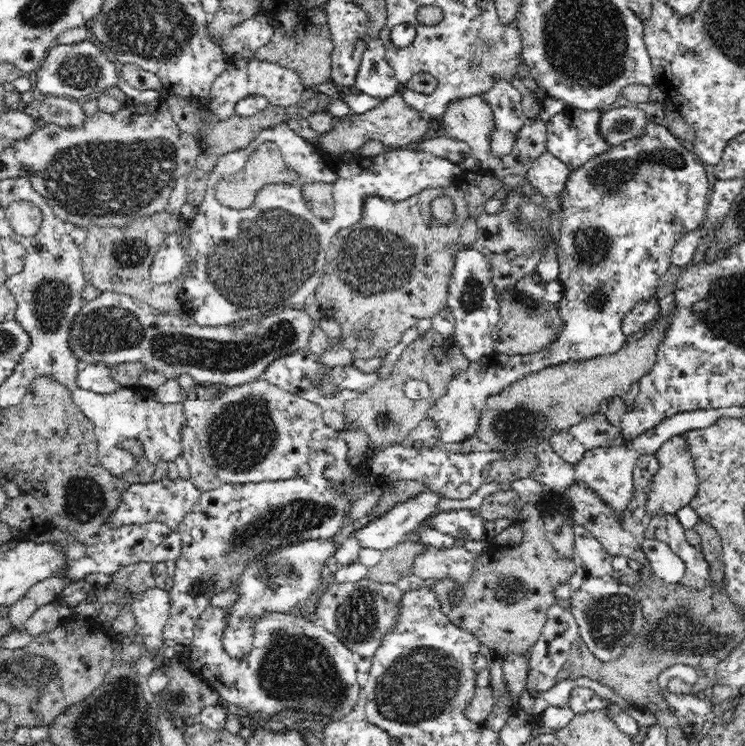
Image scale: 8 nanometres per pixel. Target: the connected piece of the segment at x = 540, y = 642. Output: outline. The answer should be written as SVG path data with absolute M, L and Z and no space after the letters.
M558 604L548 609L546 622L539 639L534 643L532 668L530 668L530 689L535 691L551 690L556 683L562 666L569 660L569 652L579 634L579 624L571 610Z

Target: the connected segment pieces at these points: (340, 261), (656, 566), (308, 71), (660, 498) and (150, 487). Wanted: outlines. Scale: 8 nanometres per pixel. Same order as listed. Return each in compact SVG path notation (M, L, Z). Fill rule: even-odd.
M460 187L426 189L408 202L394 203L382 198L370 198L366 202L365 217L358 224L342 229L327 248L326 270L315 290L315 297L320 304L322 317L334 319L341 326L343 346L350 350L354 359L382 359L390 348L396 346L402 334L412 328L420 319L430 319L443 308L446 308L450 277L457 265L457 256L462 249L460 235L466 224L467 202L463 198ZM436 198L448 198L452 202L456 214L446 222L437 221L432 216L432 202ZM355 324L369 324L373 332L373 341L369 347L356 341L353 328Z
M644 541L642 547L651 562L654 578L664 581L668 586L680 583L684 576L684 561L666 543Z
M302 18L293 30L286 30L283 25L272 32L270 42L265 44L254 54L254 58L279 64L292 69L305 87L313 87L331 79L331 58L333 51L333 37L328 22L314 24Z
M678 435L663 442L662 447L655 453L659 460L659 469L654 475L647 492L645 506L650 516L676 515L681 508L688 506L690 501L698 494L699 476L697 475L693 458L687 451L688 446L689 438L685 437L685 435Z
M164 477L161 481L151 481L149 483L134 483L123 494L123 501L118 510L113 514L112 526L126 524L146 524L156 521L167 524L170 528L176 529L184 520L194 505L200 500L200 490L196 489L190 479L171 480Z

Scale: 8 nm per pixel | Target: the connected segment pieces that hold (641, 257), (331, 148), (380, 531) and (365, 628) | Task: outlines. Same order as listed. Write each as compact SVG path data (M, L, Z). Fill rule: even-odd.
M649 121L640 130L638 134L634 134L634 138L628 138L624 142L616 142L608 149L608 152L595 156L592 160L589 160L582 167L577 168L573 174L573 181L570 182L570 192L566 194L566 200L564 208L562 208L562 214L559 216L559 240L560 246L558 246L558 260L560 263L560 276L568 283L569 292L566 297L564 305L560 305L560 315L565 320L565 333L561 334L561 340L553 345L548 345L542 350L532 354L504 354L493 353L486 355L481 359L474 362L469 362L466 370L462 371L457 377L453 377L448 383L447 390L440 398L435 399L432 402L432 407L426 411L426 421L430 421L436 429L438 429L439 442L446 442L446 444L464 444L466 439L475 437L476 432L476 418L480 414L480 410L484 406L485 400L496 394L498 390L506 386L510 386L513 382L520 380L532 374L556 365L566 365L570 363L580 364L581 362L592 361L593 358L608 357L616 354L625 345L624 335L622 335L622 319L626 315L627 311L631 310L636 303L642 298L647 298L657 286L659 278L668 270L670 266L670 252L673 247L678 243L678 240L687 233L697 231L700 224L703 222L704 215L706 213L706 196L710 192L710 180L708 180L709 167L699 161L694 153L688 151L683 145L679 137L674 136L666 127Z
M400 93L390 98L388 105L371 108L360 114L348 114L334 117L330 127L316 131L320 147L331 155L352 154L368 140L379 140L386 148L409 148L418 143L427 132L428 122L422 119L418 111L414 111L404 102Z
M424 492L415 499L398 503L384 516L356 531L361 546L385 551L400 544L434 510L438 498L434 493Z
M360 579L346 584L325 582L321 589L324 592L315 602L318 622L356 654L372 656L379 648L382 632L394 619L394 602L398 600L398 594L402 594L396 584L392 586L390 583L372 583L368 579Z

